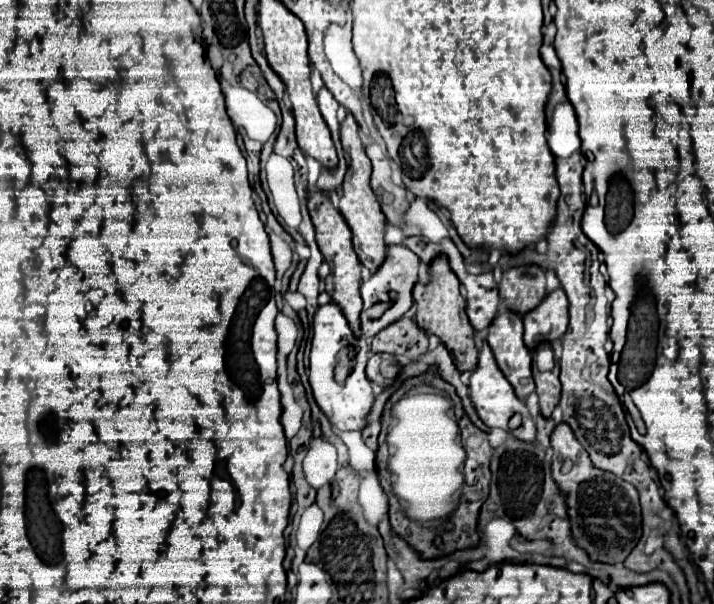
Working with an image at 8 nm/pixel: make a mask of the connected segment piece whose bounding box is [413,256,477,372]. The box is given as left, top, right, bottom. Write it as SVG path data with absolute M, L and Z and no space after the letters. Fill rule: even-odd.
M437 256L429 264L429 280L417 282L413 288L413 298L417 302L417 324L429 334L437 334L439 340L447 346L447 350L453 356L455 366L463 370L473 370L477 366L477 346L473 342L475 328L469 324L469 318L465 314L465 300L459 292L459 280L455 272L449 266L447 256Z

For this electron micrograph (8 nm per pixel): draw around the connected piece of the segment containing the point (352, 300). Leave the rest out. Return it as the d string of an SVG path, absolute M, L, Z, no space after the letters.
M321 190L309 192L309 200L307 200L307 208L317 232L317 244L319 250L323 254L323 258L329 262L329 276L325 278L325 290L331 296L333 302L337 302L345 314L345 318L351 324L351 330L357 334L359 332L359 314L361 314L361 294L359 294L359 284L361 284L361 262L353 250L353 242L351 242L351 230L347 226L347 222L343 220L343 214L331 204L329 196Z

